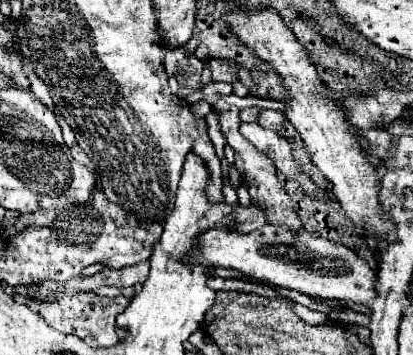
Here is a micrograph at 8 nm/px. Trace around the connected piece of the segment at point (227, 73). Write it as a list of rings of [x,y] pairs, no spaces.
[[[209,59],[209,71],[213,81],[225,81],[231,83],[237,79],[235,75],[235,63],[225,61],[225,59]]]

